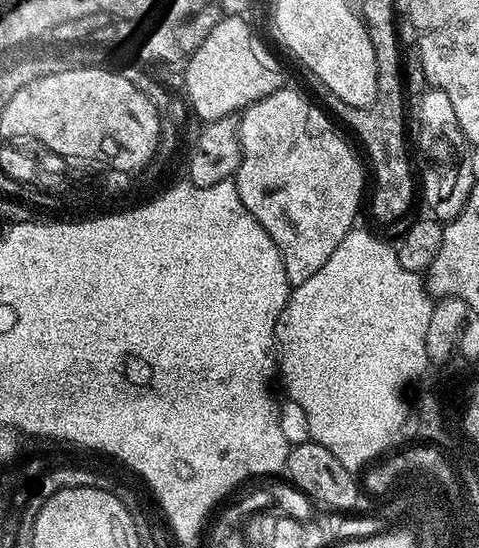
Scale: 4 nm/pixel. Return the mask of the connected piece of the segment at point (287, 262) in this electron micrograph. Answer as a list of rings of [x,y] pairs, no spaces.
[[[282,87],[259,99],[240,114],[241,162],[235,180],[243,207],[247,207],[263,231],[271,235],[275,247],[279,247],[287,279],[290,286],[295,286],[307,283],[354,229],[353,220],[361,209],[365,181],[367,185],[367,169],[359,153],[357,158],[356,151],[349,146],[348,139],[333,126],[334,118],[316,100],[308,101],[299,90],[289,88]]]

